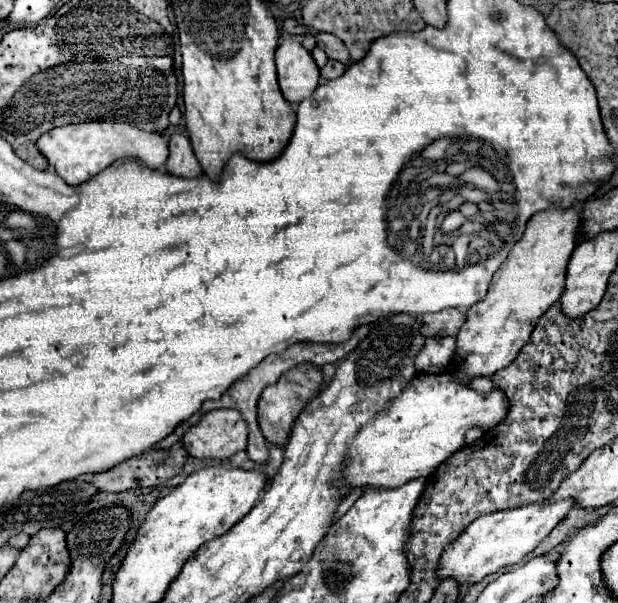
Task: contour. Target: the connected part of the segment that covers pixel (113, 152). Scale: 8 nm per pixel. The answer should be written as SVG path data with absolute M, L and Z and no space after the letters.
M85 122L59 126L39 136L37 148L47 158L49 166L71 186L79 186L91 180L103 168L113 164L117 158L135 156L145 164L149 164L149 168L161 168L169 156L167 142L161 138L161 134L145 132L135 126L119 122Z

